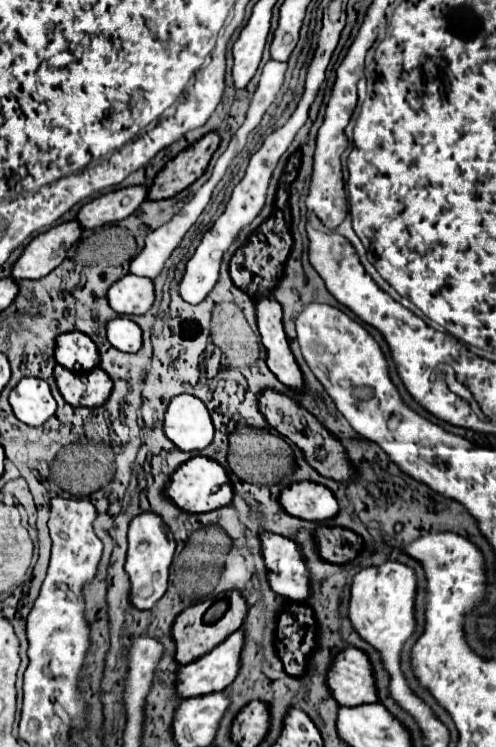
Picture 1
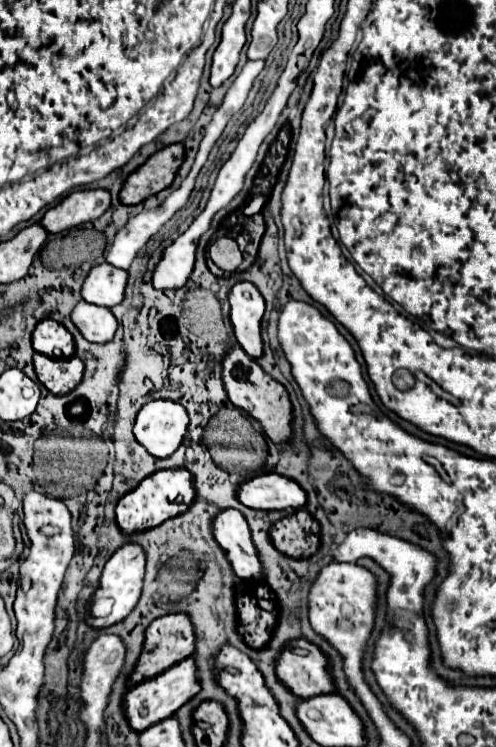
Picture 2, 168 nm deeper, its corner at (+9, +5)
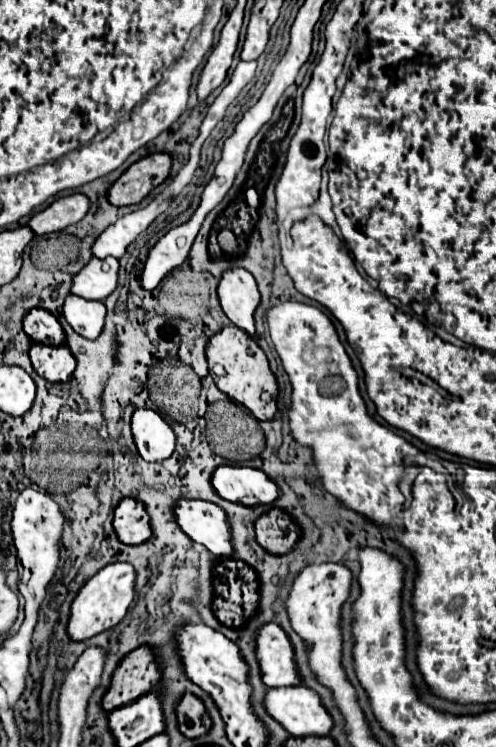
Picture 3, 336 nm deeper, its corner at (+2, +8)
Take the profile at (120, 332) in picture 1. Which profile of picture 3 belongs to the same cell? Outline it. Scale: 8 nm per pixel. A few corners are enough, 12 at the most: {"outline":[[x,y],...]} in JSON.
{"outline":[[67,294],[63,316],[93,340],[103,330],[105,304]]}

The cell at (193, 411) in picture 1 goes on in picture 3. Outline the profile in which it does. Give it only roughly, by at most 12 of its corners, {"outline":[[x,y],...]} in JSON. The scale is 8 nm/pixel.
{"outline":[[135,410],[139,456],[161,462],[175,450],[173,428],[155,410]]}

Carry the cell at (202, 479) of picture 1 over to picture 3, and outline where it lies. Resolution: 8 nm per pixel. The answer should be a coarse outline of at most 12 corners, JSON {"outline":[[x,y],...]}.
{"outline":[[123,498],[113,530],[123,544],[149,540],[145,506]]}

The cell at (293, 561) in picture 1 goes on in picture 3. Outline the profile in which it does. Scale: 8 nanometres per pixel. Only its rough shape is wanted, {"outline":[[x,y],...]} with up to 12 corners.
{"outline":[[177,500],[173,520],[215,556],[233,556],[219,506]]}

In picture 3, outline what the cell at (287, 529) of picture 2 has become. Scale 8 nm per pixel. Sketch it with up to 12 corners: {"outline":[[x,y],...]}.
{"outline":[[269,508],[255,522],[255,540],[277,556],[291,552],[299,526]]}

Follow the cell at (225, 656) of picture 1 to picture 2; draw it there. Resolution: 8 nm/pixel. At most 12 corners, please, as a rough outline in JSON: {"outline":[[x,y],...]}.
{"outline":[[188,657],[126,695],[126,719],[142,731],[200,693]]}

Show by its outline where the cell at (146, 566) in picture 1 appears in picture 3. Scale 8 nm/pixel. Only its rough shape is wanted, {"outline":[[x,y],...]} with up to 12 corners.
{"outline":[[101,568],[73,598],[67,634],[89,640],[127,614],[135,568]]}

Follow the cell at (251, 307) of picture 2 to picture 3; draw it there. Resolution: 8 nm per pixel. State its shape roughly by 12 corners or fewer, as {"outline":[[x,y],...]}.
{"outline":[[229,268],[217,284],[227,318],[253,336],[261,300],[245,268]]}

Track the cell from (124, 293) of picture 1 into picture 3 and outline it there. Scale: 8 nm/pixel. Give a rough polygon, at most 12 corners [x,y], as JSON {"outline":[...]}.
{"outline":[[91,258],[71,294],[105,300],[117,286],[119,262]]}

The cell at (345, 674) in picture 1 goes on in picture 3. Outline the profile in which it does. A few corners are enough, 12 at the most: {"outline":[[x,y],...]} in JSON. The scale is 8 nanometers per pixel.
{"outline":[[279,624],[255,634],[265,686],[303,684],[293,646]]}

